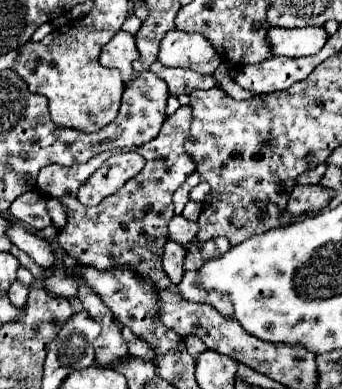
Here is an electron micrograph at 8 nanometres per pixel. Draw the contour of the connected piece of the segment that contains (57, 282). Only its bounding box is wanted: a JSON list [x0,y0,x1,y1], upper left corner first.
[42,267,78,299]

